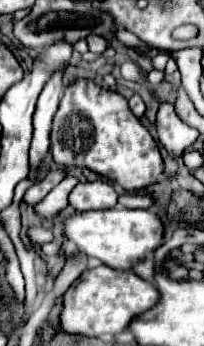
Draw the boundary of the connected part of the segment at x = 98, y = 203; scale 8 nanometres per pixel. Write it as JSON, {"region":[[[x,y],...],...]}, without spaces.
{"region":[[[93,181],[93,183],[79,183],[71,195],[69,203],[77,211],[89,209],[113,209],[117,205],[117,193],[111,183],[107,181]]]}

